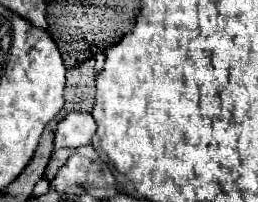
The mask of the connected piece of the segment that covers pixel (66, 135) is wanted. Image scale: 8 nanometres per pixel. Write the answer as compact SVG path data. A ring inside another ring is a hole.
M69 113L57 125L55 149L89 145L93 135L95 135L95 129L97 129L97 125L95 125L91 113Z

